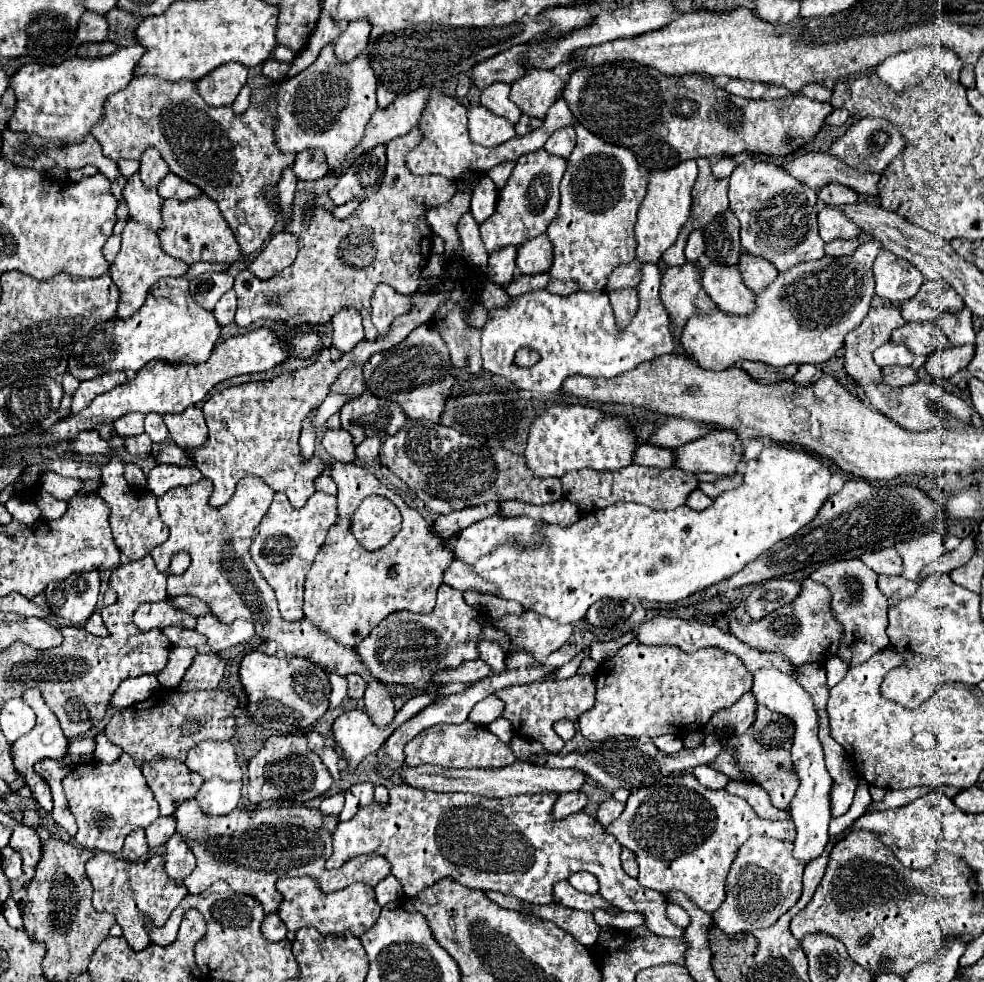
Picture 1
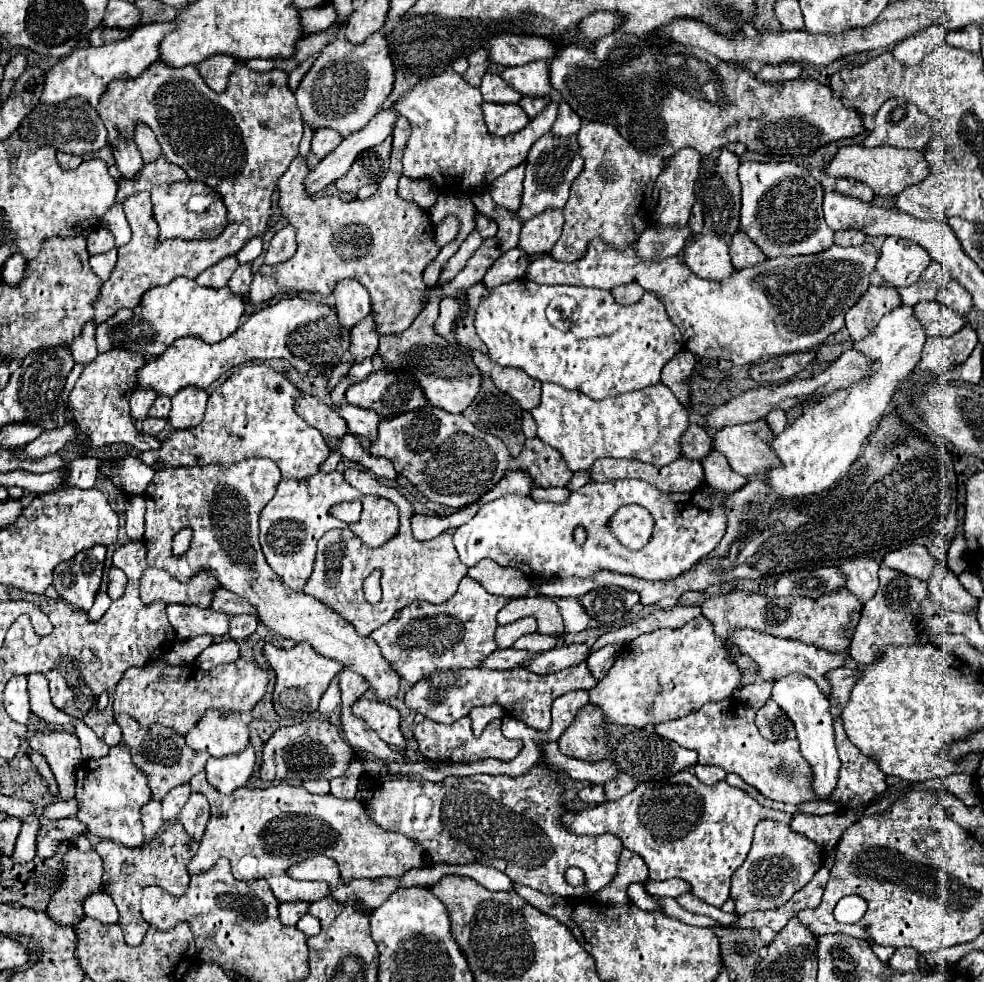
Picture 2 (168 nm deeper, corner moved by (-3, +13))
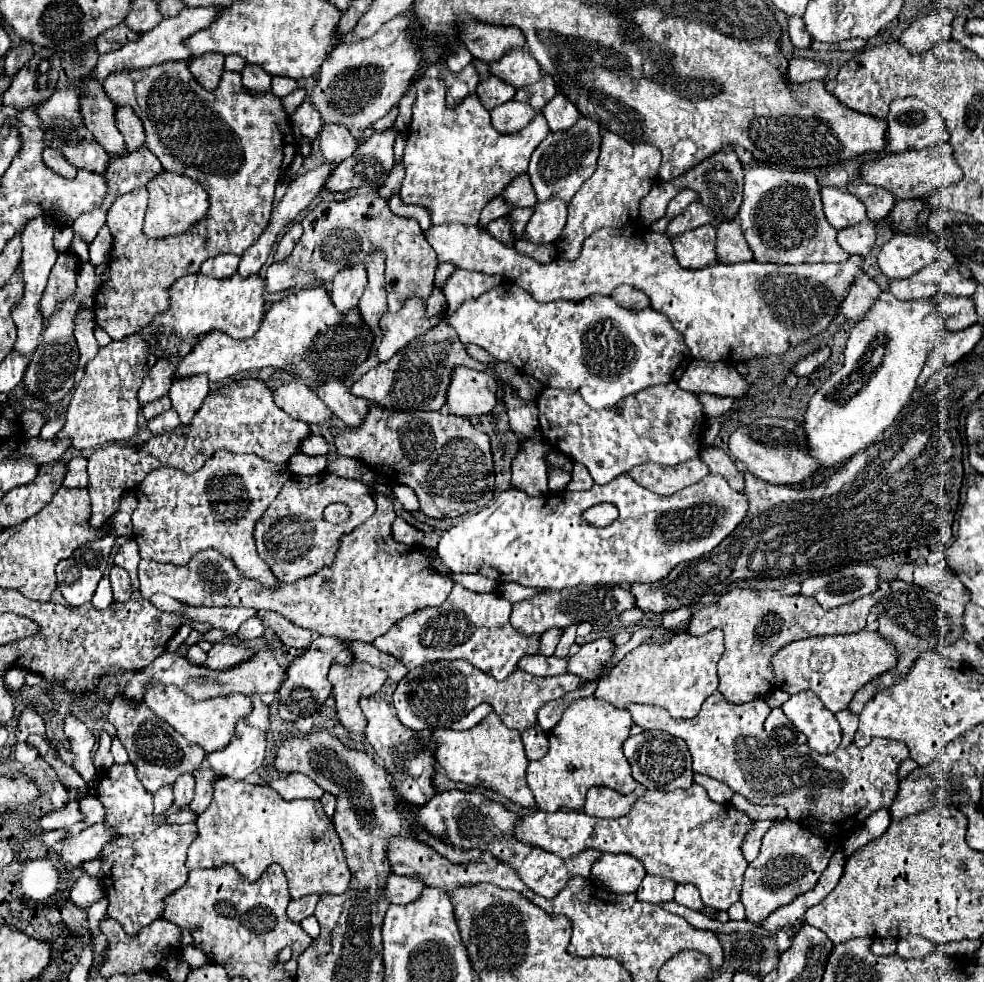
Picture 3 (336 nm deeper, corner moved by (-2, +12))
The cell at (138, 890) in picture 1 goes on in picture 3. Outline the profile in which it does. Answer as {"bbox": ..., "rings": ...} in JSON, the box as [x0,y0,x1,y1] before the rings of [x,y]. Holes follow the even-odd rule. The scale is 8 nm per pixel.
{"bbox":[100,825,196,935],"rings":[[[160,825],[148,835],[140,835],[140,839],[120,845],[114,853],[102,857],[100,883],[110,899],[108,917],[116,919],[128,935],[134,935],[142,927],[160,919],[164,911],[164,899],[186,883],[186,851],[196,837],[196,825]]]}

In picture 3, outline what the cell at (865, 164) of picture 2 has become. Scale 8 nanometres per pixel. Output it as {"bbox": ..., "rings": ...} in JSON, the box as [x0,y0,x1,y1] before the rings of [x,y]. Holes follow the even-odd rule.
{"bbox":[860,143,964,199],"rings":[[[938,143],[920,151],[888,153],[882,157],[882,161],[864,163],[860,177],[868,185],[888,189],[890,193],[896,195],[896,199],[922,199],[922,197],[930,197],[930,193],[934,191],[940,191],[958,183],[964,177],[964,173],[954,159],[954,147],[950,143]]]}

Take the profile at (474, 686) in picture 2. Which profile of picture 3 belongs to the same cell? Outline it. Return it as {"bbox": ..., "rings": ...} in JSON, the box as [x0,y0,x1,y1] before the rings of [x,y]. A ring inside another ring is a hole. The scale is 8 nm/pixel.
{"bbox":[392,661,584,731],"rings":[[[430,661],[408,671],[408,675],[398,683],[392,695],[392,705],[402,725],[412,731],[450,729],[454,721],[468,715],[480,703],[492,705],[492,709],[510,729],[524,731],[526,727],[536,725],[536,711],[542,705],[560,699],[568,691],[574,691],[582,685],[584,683],[580,681],[580,677],[574,677],[572,673],[558,677],[534,677],[524,671],[518,671],[516,677],[510,677],[510,681],[500,683],[492,677],[486,677],[486,673],[482,673],[468,661]]]}

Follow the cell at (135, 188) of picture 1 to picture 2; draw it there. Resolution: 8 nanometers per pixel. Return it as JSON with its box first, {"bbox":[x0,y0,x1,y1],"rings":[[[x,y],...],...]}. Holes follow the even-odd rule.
{"bbox":[113,144,143,180],"rings":[[[121,144],[119,148],[113,148],[115,154],[115,164],[121,172],[121,176],[135,180],[135,176],[139,176],[139,172],[143,170],[143,160],[139,156],[137,146],[131,144]]]}

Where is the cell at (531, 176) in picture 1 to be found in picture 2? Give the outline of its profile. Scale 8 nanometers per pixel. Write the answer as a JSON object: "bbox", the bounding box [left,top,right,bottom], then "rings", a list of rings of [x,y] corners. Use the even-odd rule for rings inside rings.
{"bbox":[515,132,583,224],"rings":[[[551,132],[545,134],[543,138],[539,138],[527,156],[527,168],[525,168],[525,180],[523,180],[523,198],[521,198],[521,206],[515,212],[517,220],[523,224],[535,216],[539,216],[541,212],[553,208],[553,210],[561,210],[569,198],[569,188],[571,182],[575,180],[575,176],[581,172],[583,168],[583,160],[579,156],[579,144],[575,136],[569,138],[559,138],[553,136]]]}

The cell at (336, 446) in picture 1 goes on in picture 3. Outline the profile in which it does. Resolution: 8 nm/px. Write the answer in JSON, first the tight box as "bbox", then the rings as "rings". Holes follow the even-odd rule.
{"bbox":[274,383,330,425],"rings":[[[304,383],[280,385],[274,391],[274,403],[282,407],[290,417],[304,421],[308,425],[330,423],[330,409],[320,401],[320,397]]]}

